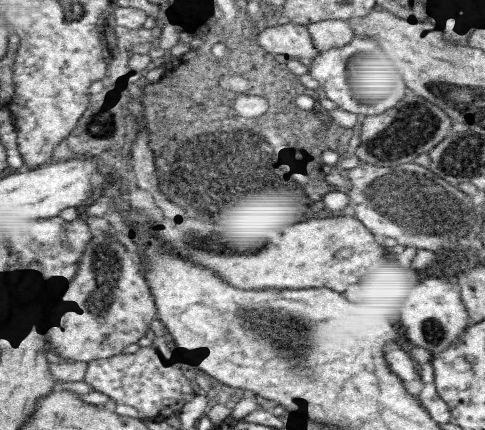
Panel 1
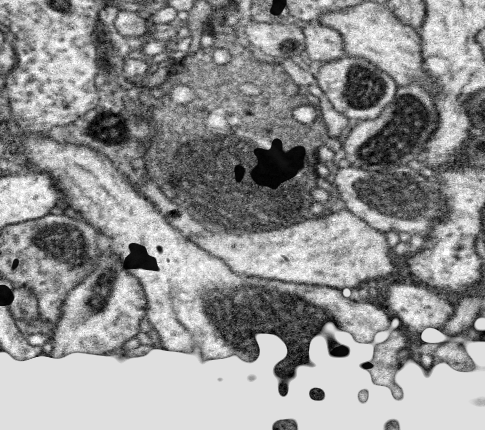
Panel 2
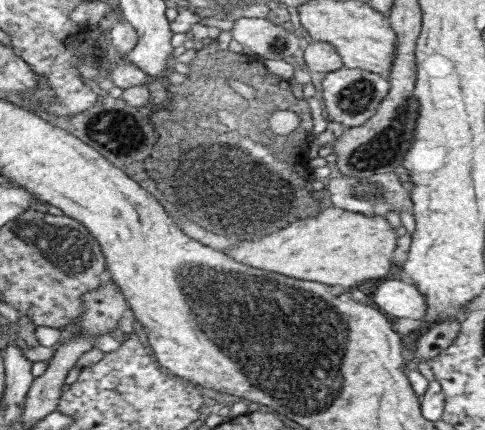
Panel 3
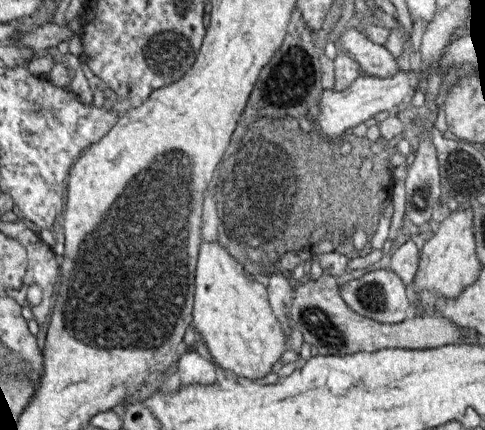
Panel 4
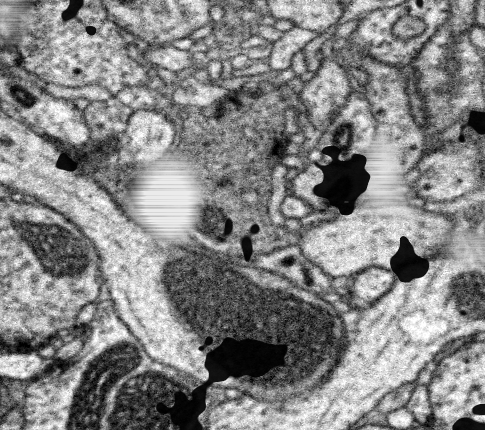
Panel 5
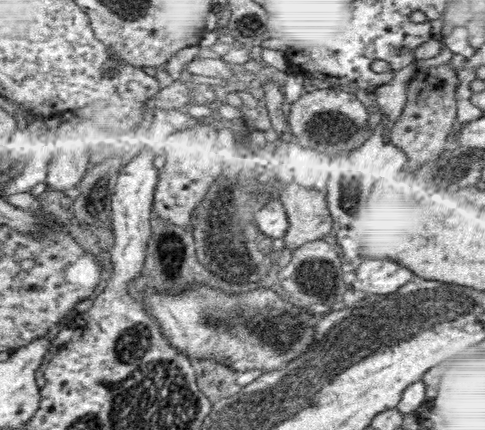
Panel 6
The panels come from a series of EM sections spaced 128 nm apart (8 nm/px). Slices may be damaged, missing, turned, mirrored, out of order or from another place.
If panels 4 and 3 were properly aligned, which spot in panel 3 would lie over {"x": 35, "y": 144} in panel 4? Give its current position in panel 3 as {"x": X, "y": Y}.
{"x": 129, "y": 403}

